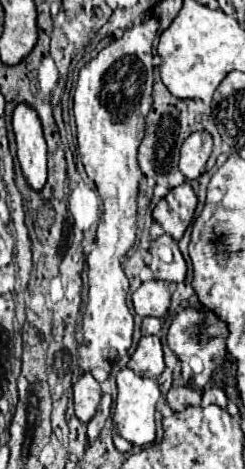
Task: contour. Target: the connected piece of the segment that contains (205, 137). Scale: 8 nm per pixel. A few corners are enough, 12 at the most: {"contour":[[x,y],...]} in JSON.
{"contour":[[209,132],[191,134],[181,146],[179,170],[199,178],[211,154]]}

